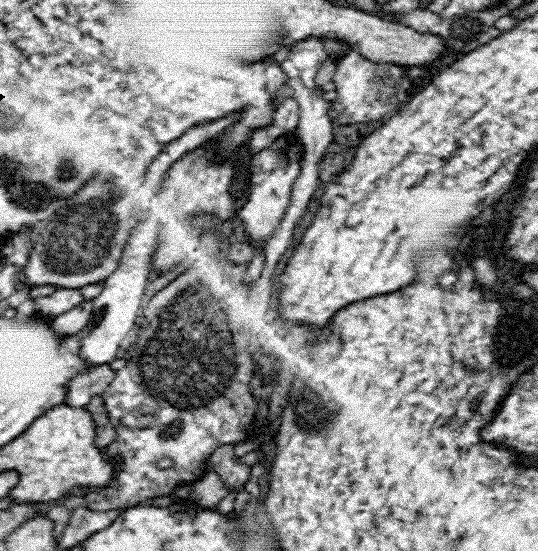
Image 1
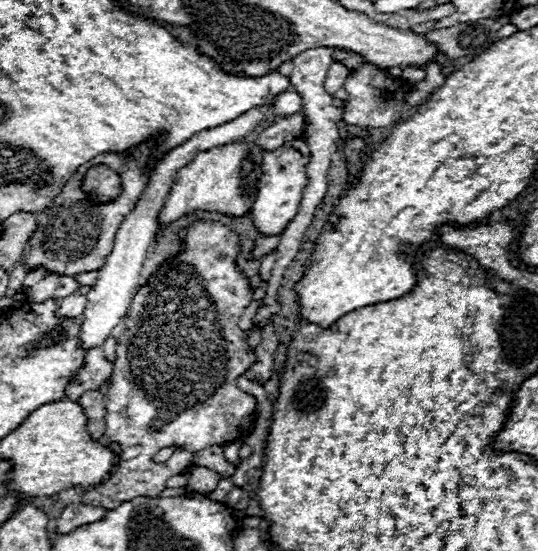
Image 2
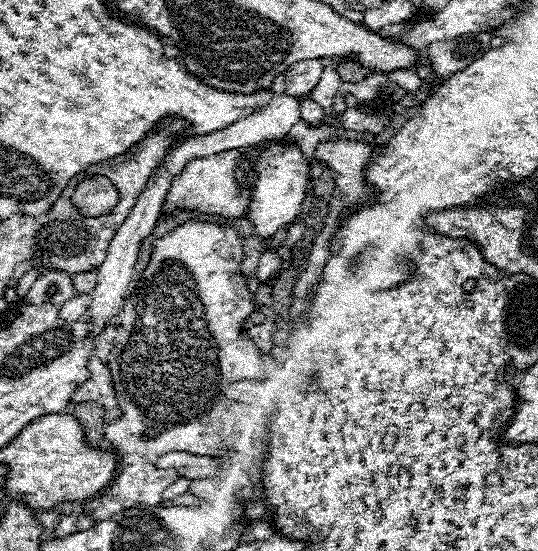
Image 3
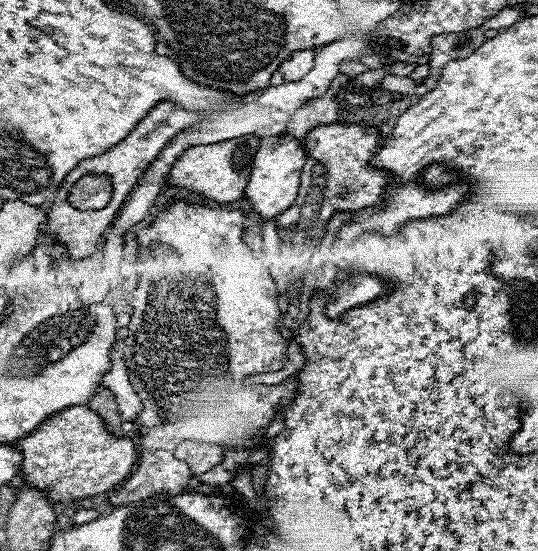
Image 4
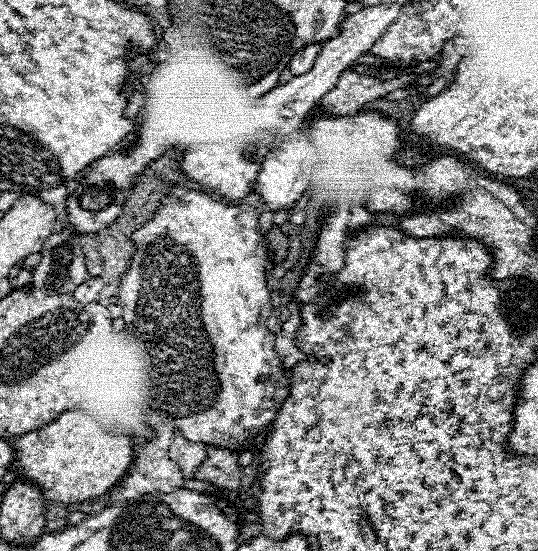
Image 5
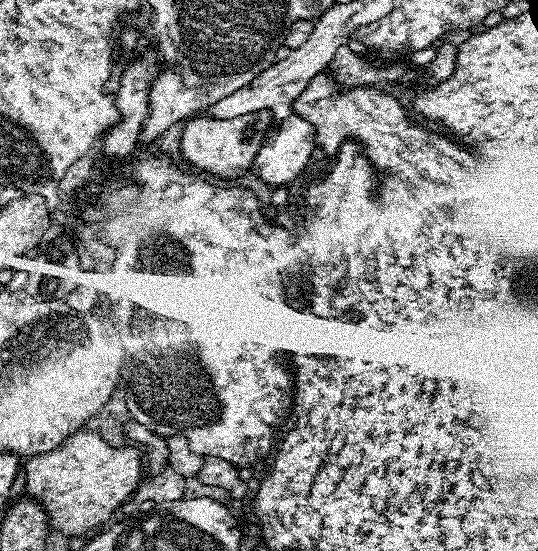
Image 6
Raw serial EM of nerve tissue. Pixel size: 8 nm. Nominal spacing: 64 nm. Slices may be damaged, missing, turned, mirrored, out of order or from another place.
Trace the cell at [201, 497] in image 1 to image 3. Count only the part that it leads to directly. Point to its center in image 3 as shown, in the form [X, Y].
[204, 489]

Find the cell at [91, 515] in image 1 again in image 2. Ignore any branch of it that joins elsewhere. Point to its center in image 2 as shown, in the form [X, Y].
[75, 516]

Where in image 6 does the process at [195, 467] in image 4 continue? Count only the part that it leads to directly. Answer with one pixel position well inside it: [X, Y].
[188, 463]

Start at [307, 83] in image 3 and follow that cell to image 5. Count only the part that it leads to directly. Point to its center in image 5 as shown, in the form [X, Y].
[305, 58]

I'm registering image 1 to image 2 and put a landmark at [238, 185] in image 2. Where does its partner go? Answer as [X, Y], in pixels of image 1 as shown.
[230, 178]

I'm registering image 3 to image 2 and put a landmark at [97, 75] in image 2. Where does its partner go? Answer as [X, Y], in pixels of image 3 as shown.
[91, 84]

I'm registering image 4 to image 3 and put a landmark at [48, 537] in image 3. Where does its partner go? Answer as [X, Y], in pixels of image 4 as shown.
[63, 528]

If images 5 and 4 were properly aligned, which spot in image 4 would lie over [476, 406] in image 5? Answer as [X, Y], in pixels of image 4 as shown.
[485, 406]

